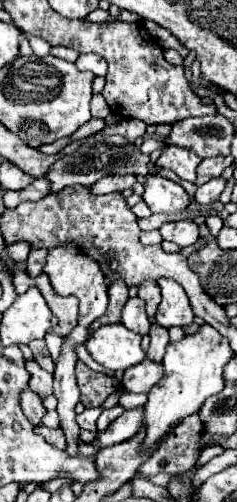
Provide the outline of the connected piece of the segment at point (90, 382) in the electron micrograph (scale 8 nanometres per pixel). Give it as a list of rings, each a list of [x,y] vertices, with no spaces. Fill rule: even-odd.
[[[76,362],[76,378],[78,378],[78,386],[80,386],[80,402],[86,408],[94,408],[94,406],[102,406],[104,400],[114,392],[114,378],[102,374],[102,372],[94,372],[90,370],[84,362]]]

